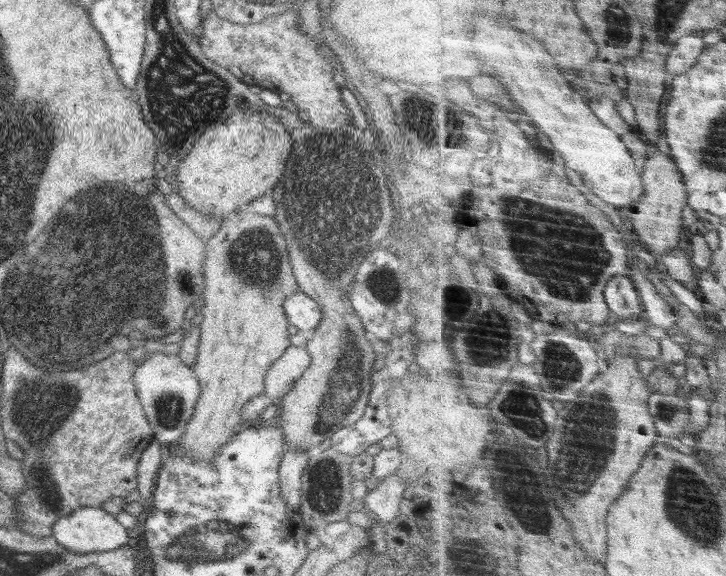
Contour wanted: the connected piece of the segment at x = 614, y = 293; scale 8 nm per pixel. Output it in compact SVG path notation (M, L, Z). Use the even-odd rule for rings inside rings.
M626 273L609 282L605 296L615 317L631 320L645 316L643 299Z

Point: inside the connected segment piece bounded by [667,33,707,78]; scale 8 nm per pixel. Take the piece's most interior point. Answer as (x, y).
(684, 56)

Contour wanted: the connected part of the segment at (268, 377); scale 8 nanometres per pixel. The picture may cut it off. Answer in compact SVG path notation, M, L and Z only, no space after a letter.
M291 345L278 360L275 360L264 376L264 393L272 403L278 404L281 398L292 390L296 379L308 368L311 359L304 345Z

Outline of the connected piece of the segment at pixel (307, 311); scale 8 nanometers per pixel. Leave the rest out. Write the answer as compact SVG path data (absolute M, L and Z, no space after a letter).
M296 292L284 300L284 313L289 325L294 325L299 332L308 335L320 325L322 312L320 306L304 292Z

